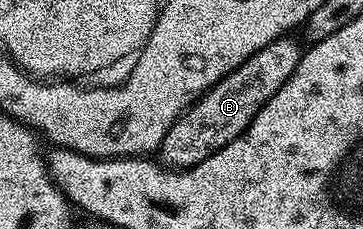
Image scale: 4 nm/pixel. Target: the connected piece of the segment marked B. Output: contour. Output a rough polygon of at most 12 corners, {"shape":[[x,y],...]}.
{"shape":[[277,37],[168,127],[161,164],[220,151],[284,87],[304,52]]}

